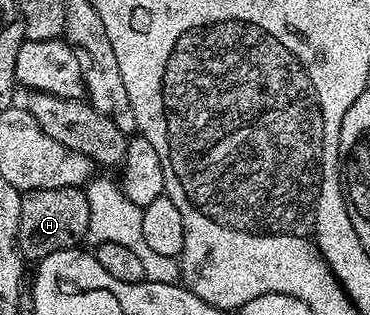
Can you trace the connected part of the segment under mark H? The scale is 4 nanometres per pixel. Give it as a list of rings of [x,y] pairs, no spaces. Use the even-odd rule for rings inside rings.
[[[68,186],[28,191],[21,199],[17,248],[26,259],[40,260],[51,252],[80,247],[86,241],[89,215],[84,189]]]

